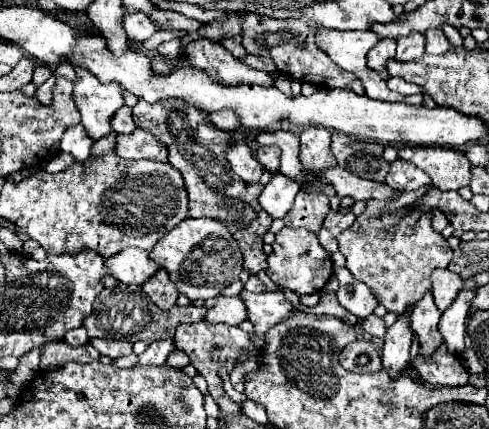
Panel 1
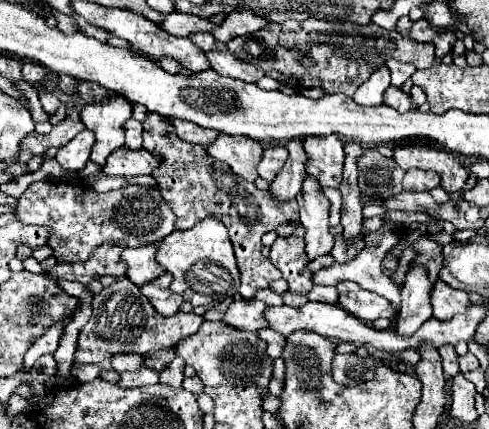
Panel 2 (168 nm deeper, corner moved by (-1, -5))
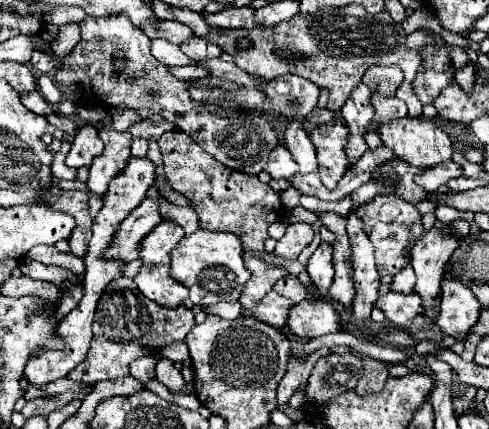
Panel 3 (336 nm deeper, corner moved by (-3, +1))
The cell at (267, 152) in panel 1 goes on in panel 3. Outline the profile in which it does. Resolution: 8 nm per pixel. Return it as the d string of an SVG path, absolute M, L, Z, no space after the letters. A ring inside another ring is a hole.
M278 145L276 149L272 149L272 153L268 157L266 170L274 179L288 179L298 172L298 165L292 161L292 155L288 153L288 149Z

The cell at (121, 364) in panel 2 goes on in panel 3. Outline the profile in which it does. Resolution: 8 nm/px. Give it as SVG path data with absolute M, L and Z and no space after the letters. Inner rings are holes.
M138 357L136 361L132 361L130 365L130 373L142 381L148 383L150 379L154 379L154 367L158 363L158 357Z

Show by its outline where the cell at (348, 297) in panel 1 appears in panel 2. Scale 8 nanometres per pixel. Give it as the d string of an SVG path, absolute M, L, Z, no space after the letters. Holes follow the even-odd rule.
M340 281L336 285L338 289L338 303L354 317L358 317L360 321L366 321L366 323L372 323L374 319L378 317L386 317L386 319L396 319L398 315L398 309L384 297L376 295L376 293L370 293L362 287L358 287L356 283L352 281Z

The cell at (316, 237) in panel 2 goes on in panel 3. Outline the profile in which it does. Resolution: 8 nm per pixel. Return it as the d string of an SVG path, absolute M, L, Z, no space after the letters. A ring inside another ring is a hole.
M322 241L320 247L314 251L314 255L310 257L308 265L308 275L312 277L314 285L316 285L316 293L318 297L328 293L328 287L332 285L334 279L334 265L332 265L332 245Z

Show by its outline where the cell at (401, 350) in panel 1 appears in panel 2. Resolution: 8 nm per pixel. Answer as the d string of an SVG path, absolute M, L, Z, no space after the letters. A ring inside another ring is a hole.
M414 263L414 267L410 267L406 273L404 287L400 289L402 303L400 315L396 319L396 331L402 331L402 335L412 335L424 321L432 317L432 289L434 281L430 281L426 267Z

